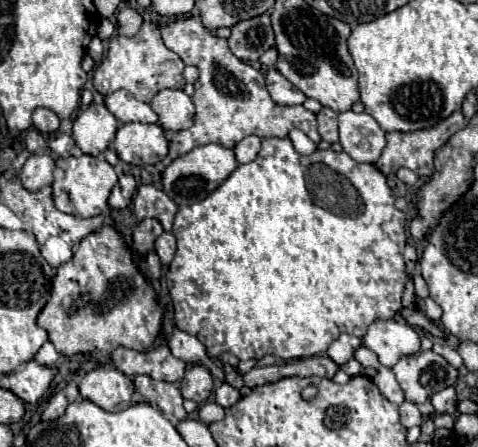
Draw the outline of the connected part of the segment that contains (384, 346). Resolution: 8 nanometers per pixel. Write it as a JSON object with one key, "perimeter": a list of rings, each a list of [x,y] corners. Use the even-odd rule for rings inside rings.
{"perimeter":[[[400,318],[374,320],[362,338],[362,344],[378,354],[378,360],[392,368],[400,358],[420,350],[420,334]]]}

